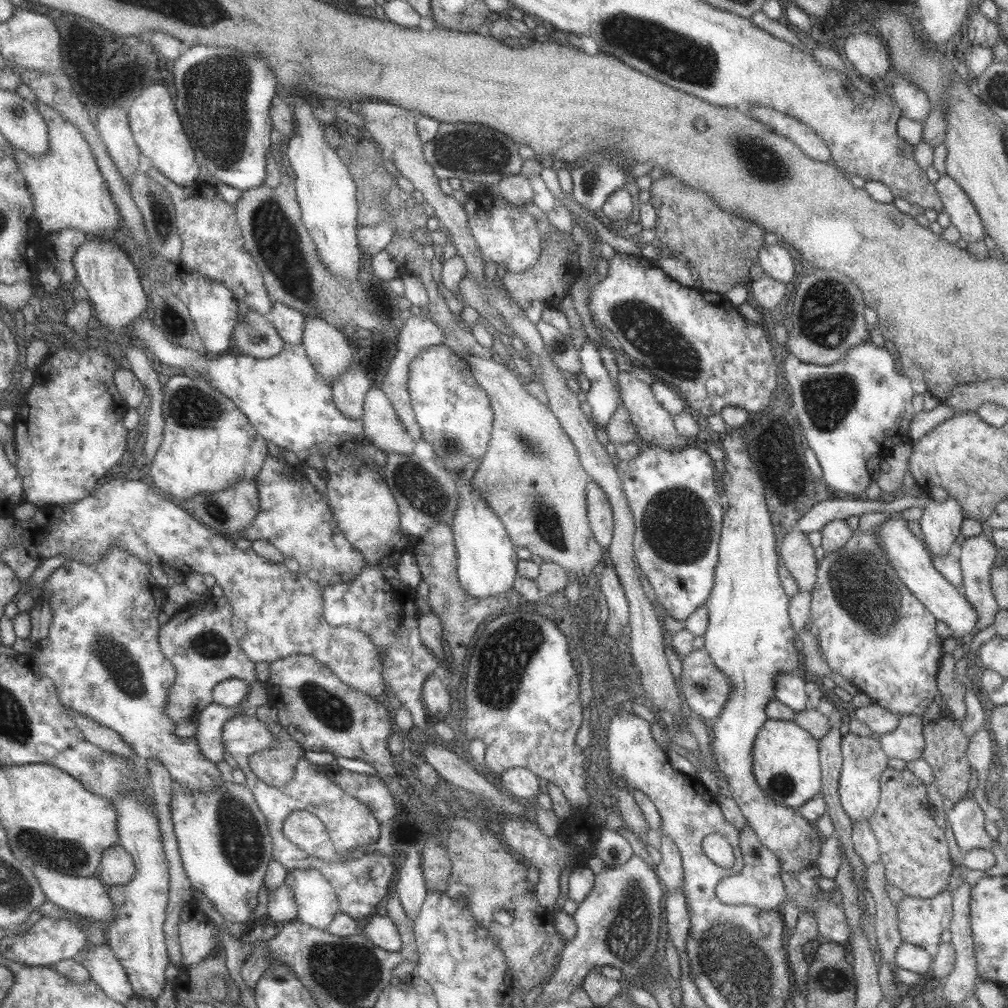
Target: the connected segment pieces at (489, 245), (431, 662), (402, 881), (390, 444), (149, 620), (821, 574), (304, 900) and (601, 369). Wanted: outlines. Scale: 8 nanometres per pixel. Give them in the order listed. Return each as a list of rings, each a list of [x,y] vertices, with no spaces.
[[[487,191],[474,192],[472,198],[465,202],[464,207],[469,213],[469,227],[471,227],[475,239],[479,243],[479,249],[483,252],[485,262],[493,261],[497,266],[499,263],[504,263],[506,269],[514,274],[522,274],[532,270],[541,262],[541,255],[544,254],[543,240],[541,240],[543,236],[541,236],[541,231],[535,224],[537,219],[531,214],[513,208],[513,205],[509,204],[497,191],[494,194],[490,194]]]
[[[368,564],[353,582],[324,584],[325,620],[337,627],[363,630],[372,637],[380,652],[386,652],[384,678],[386,692],[406,706],[413,724],[424,728],[430,714],[424,701],[424,684],[429,674],[441,669],[441,659],[427,647],[420,631],[421,611],[415,604],[413,588],[401,580],[397,567]]]
[[[410,848],[396,885],[397,897],[413,922],[421,915],[421,907],[424,906],[425,899],[428,899],[430,893],[421,862],[423,862],[421,850]]]
[[[375,385],[366,396],[364,419],[367,440],[388,452],[409,454],[415,450],[415,440],[407,433],[391,399],[381,386]]]
[[[115,547],[113,550],[109,550],[107,556],[99,563],[90,565],[89,563],[83,563],[80,561],[66,561],[54,572],[49,574],[47,579],[43,582],[42,593],[46,594],[51,599],[51,607],[53,607],[53,615],[55,620],[51,624],[51,632],[49,636],[43,640],[35,641],[32,650],[36,652],[34,656],[39,668],[49,678],[53,679],[57,686],[57,690],[60,693],[61,700],[65,706],[71,708],[73,711],[81,712],[83,715],[87,715],[89,719],[93,719],[102,725],[113,728],[113,730],[120,732],[123,740],[127,742],[134,749],[134,752],[139,756],[142,761],[149,759],[157,760],[161,762],[167,770],[169,770],[170,776],[173,781],[178,781],[186,788],[192,789],[196,792],[215,791],[222,784],[221,772],[217,768],[217,764],[213,763],[205,757],[199,745],[199,739],[195,736],[180,736],[176,733],[178,726],[175,721],[171,720],[171,717],[167,715],[167,708],[169,704],[169,690],[176,682],[177,669],[176,664],[169,660],[168,656],[165,656],[163,649],[161,649],[160,643],[160,626],[159,614],[163,610],[163,605],[166,600],[165,587],[157,582],[155,576],[152,573],[152,566],[149,563],[145,563],[137,556],[127,552],[121,547]]]
[[[875,529],[870,531],[852,532],[851,537],[841,549],[835,553],[829,553],[818,561],[816,571],[816,581],[811,592],[811,602],[809,608],[809,623],[817,628],[818,648],[820,649],[822,658],[824,660],[824,667],[827,671],[837,672],[843,678],[846,678],[856,687],[858,692],[864,692],[871,702],[878,704],[881,708],[893,714],[899,715],[917,715],[921,716],[924,710],[933,701],[934,695],[937,693],[937,671],[939,670],[939,661],[943,656],[941,651],[942,639],[935,633],[936,618],[913,596],[909,593],[909,589],[901,582],[901,579],[894,569],[889,565],[883,547],[877,543],[875,537]]]
[[[299,868],[288,872],[286,884],[295,892],[300,908],[299,919],[313,928],[327,931],[336,916],[341,912],[341,902],[336,894],[336,889],[327,876],[313,868]]]
[[[585,339],[580,349],[580,360],[583,363],[583,372],[589,379],[585,402],[591,408],[591,420],[595,426],[605,426],[620,400],[618,388],[611,382],[596,346],[588,339]]]

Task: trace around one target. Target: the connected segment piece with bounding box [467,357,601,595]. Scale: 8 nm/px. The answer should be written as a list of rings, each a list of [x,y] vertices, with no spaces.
[[[470,357],[467,360],[479,384],[492,397],[492,408],[496,413],[492,442],[470,484],[501,517],[513,543],[527,547],[545,562],[557,562],[567,571],[575,571],[578,582],[588,595],[585,586],[595,562],[599,564],[601,560],[601,547],[593,536],[587,515],[587,486],[593,479],[585,472],[579,449],[550,406],[528,391],[526,380],[512,366],[484,357]]]

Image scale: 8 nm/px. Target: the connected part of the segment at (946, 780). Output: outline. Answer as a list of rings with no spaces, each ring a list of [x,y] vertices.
[[[938,717],[933,722],[922,726],[924,738],[924,749],[922,750],[922,760],[932,768],[932,785],[938,791],[943,800],[955,804],[959,800],[966,798],[969,794],[967,786],[971,778],[971,767],[966,758],[968,738],[961,731],[958,720],[949,720],[947,717]]]

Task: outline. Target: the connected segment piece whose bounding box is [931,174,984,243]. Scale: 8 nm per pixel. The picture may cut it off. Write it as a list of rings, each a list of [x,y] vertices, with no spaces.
[[[947,174],[931,176],[943,211],[948,214],[950,224],[957,228],[962,240],[966,243],[982,240],[984,228],[981,219],[957,181]]]

